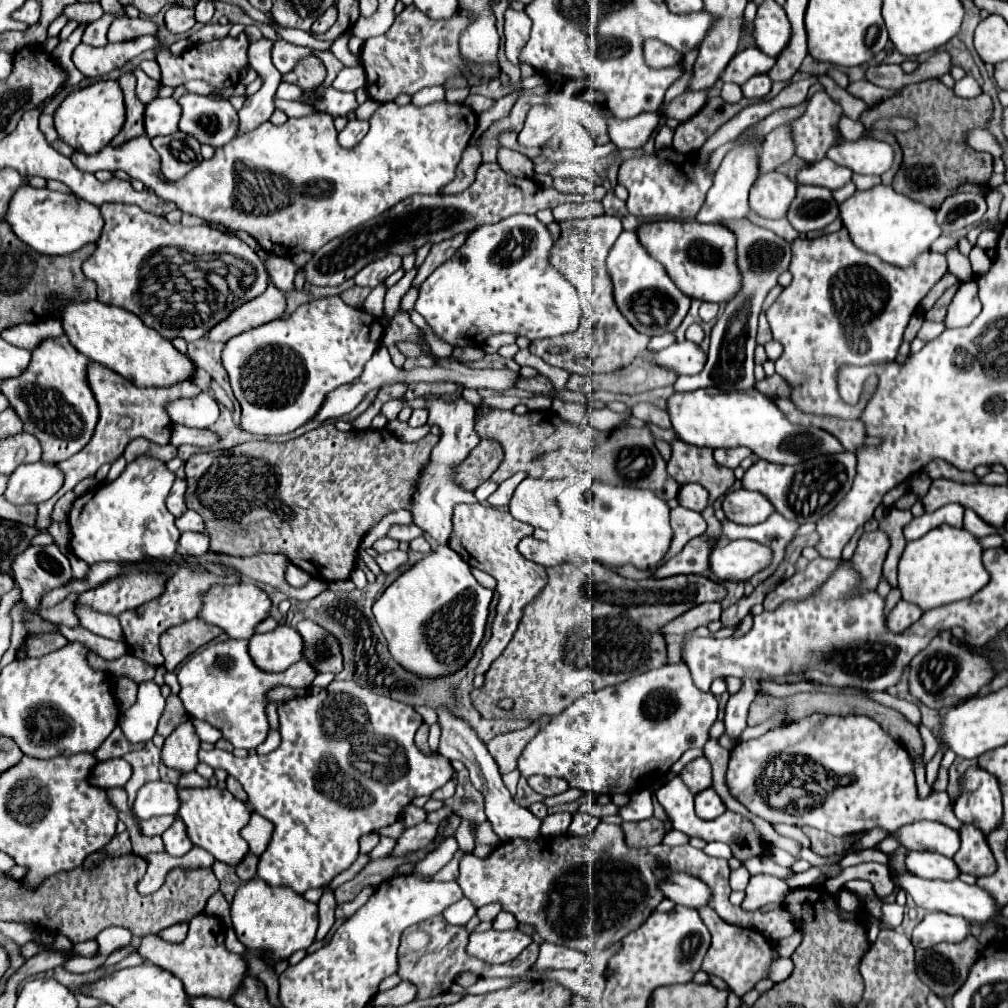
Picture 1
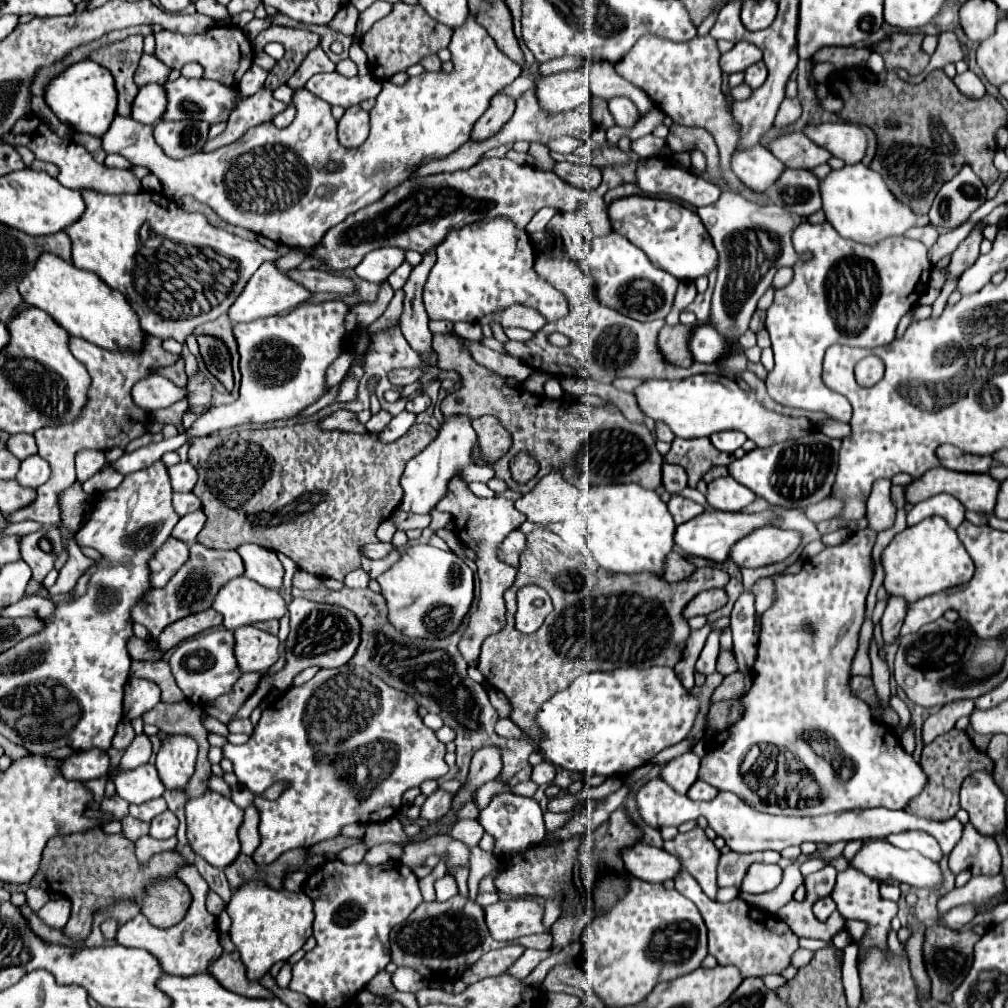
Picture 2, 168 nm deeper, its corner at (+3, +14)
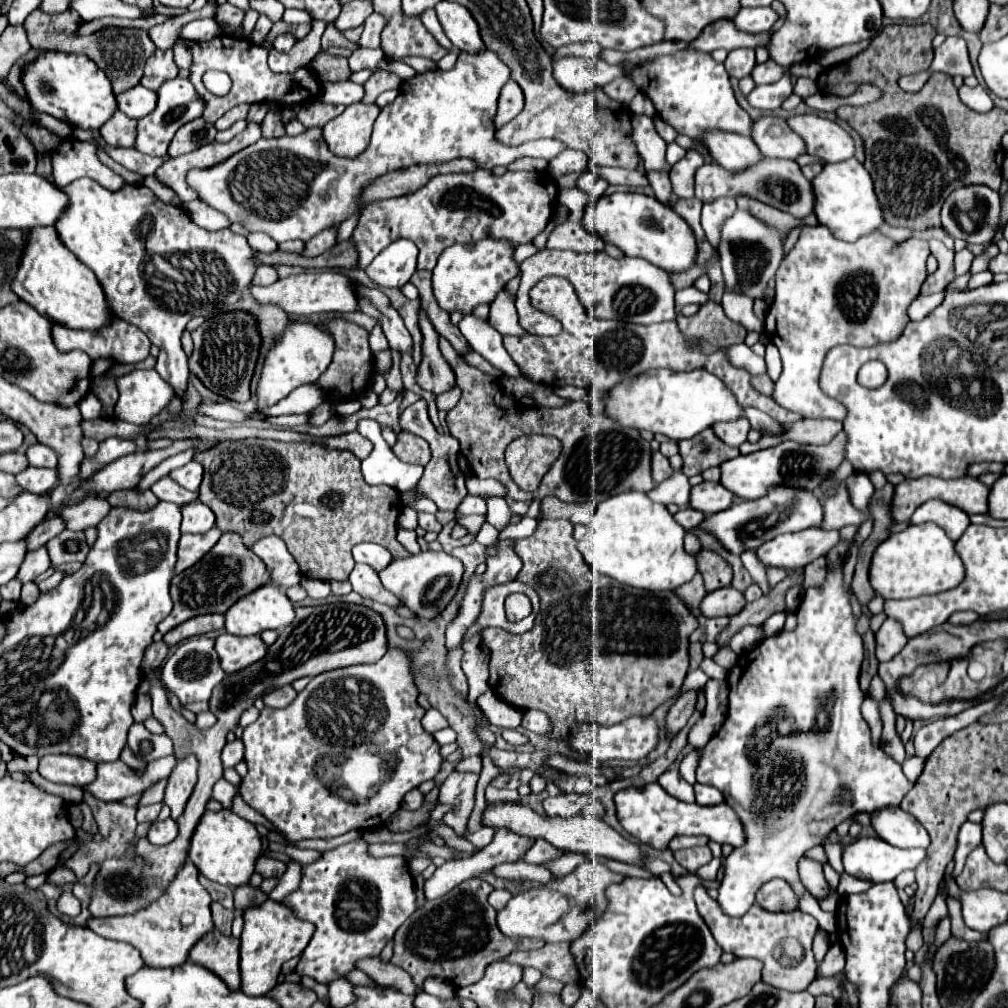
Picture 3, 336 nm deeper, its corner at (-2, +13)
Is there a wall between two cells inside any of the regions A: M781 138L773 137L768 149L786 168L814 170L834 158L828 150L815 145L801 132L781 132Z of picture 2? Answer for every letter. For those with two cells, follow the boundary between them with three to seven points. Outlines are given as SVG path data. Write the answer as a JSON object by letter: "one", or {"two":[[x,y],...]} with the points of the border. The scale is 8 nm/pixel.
{"A":"one"}

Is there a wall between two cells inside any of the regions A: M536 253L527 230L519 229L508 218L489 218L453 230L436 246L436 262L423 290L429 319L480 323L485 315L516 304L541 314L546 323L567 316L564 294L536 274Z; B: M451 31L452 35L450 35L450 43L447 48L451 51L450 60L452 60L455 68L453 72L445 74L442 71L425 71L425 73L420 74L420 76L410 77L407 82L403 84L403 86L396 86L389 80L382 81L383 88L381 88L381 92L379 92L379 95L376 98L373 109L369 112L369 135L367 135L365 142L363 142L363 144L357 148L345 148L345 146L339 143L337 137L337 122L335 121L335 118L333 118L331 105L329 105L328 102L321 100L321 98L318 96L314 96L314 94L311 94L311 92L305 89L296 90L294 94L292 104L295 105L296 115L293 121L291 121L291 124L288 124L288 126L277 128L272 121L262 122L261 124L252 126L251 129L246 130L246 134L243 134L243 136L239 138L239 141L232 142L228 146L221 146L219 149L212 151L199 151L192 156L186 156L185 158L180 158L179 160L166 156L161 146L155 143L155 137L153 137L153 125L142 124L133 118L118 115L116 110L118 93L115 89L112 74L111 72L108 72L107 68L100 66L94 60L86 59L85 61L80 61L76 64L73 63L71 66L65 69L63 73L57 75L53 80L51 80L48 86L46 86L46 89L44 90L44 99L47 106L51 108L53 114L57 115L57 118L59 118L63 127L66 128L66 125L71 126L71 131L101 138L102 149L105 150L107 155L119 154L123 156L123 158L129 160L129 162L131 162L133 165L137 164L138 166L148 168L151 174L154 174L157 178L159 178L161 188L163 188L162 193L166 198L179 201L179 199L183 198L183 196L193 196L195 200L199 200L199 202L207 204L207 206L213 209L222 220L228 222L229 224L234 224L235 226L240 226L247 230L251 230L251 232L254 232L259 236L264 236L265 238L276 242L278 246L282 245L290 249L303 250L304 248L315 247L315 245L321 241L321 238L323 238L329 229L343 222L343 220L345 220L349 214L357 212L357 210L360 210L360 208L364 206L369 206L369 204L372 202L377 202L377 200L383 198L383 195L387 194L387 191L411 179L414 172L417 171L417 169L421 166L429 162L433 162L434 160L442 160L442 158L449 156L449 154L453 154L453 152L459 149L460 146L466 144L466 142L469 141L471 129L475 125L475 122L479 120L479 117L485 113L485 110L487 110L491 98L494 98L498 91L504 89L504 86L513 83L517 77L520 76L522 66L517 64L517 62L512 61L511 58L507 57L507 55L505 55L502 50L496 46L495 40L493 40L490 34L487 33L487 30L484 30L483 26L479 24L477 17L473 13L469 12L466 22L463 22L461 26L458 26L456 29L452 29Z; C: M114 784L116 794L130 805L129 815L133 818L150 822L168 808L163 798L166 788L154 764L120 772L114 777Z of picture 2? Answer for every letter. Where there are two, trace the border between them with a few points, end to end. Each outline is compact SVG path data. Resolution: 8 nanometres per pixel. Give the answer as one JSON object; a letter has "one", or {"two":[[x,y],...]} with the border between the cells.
{"A":"one","B":{"two":[[117,115],[109,126],[101,138]]},"C":{"two":[[162,797],[154,797],[138,804],[129,804]]}}

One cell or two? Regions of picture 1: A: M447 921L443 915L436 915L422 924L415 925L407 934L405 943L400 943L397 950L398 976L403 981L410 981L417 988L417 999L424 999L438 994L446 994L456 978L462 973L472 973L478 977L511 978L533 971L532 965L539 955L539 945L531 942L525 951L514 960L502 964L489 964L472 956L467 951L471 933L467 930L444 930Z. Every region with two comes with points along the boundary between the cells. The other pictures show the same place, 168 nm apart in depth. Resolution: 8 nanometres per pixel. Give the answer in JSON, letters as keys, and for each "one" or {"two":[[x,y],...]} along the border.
{"A":"one"}

